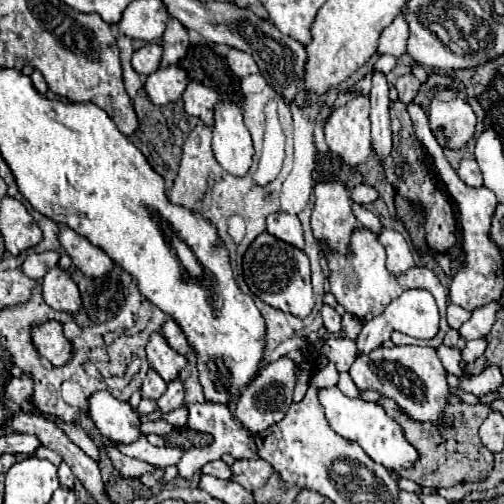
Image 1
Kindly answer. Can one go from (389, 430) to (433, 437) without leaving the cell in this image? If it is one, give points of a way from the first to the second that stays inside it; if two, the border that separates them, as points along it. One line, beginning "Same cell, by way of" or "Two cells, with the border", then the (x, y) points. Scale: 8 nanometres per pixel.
Two cells, with the border (385, 412), (393, 420), (396, 420), (397, 424), (401, 425), (405, 438), (409, 441), (409, 444), (413, 445), (413, 448), (417, 449), (418, 455)

